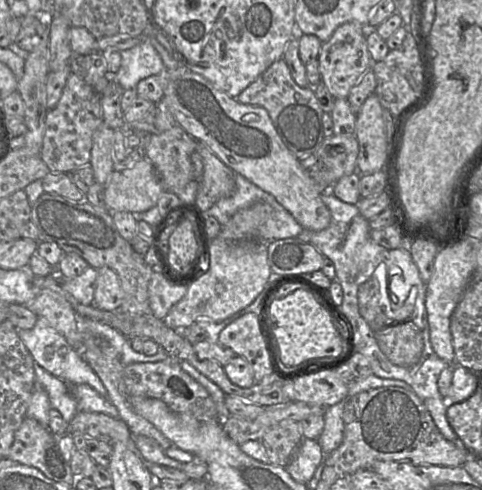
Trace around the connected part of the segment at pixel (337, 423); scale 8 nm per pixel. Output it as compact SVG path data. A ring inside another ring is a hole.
M346 396L340 402L327 408L324 415L324 427L317 439L325 455L329 455L342 443L344 436L343 412L349 399Z

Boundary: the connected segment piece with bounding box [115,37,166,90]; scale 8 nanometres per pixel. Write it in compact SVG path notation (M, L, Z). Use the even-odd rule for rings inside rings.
M141 37L136 46L121 51L121 66L116 81L125 90L136 89L138 83L152 75L164 77L165 66L148 37Z

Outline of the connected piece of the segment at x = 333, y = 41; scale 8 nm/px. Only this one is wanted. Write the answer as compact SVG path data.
M347 22L337 27L332 36L327 41L322 42L317 61L321 83L336 99L346 99L351 88L367 70L372 69L374 64L367 48L362 26L357 22Z

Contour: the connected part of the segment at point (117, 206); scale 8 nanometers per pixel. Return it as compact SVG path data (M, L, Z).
M147 158L131 168L115 169L103 185L106 209L140 214L156 206L165 187Z

